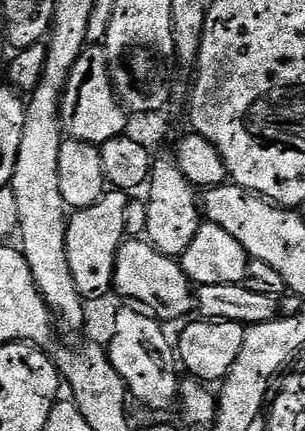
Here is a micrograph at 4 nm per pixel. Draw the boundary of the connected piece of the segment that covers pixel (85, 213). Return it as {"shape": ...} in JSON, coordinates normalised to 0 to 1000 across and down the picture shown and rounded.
{"shape":[[[361,439],[302,476],[252,483],[216,510],[223,624],[236,629],[236,652],[249,652],[249,671],[272,696],[334,694],[364,682],[380,596],[407,561],[416,469],[416,445]]]}

